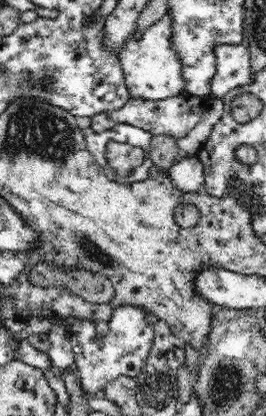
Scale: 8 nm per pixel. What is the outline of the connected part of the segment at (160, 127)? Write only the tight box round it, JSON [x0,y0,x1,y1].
[90,94,207,140]

